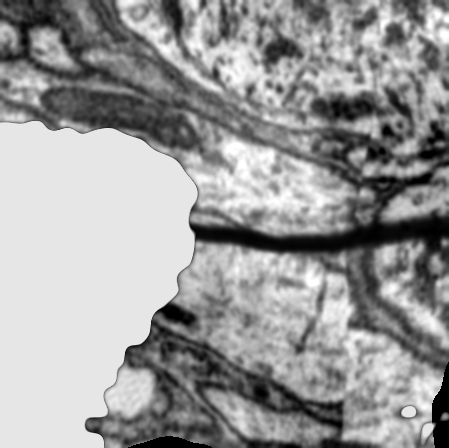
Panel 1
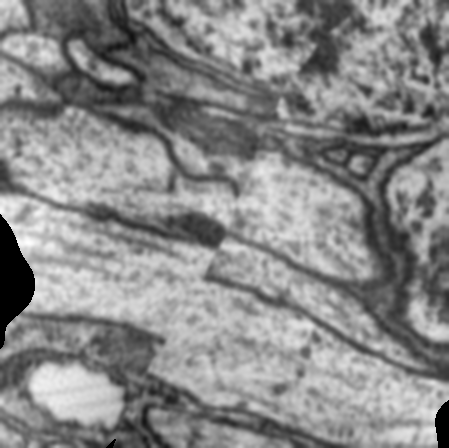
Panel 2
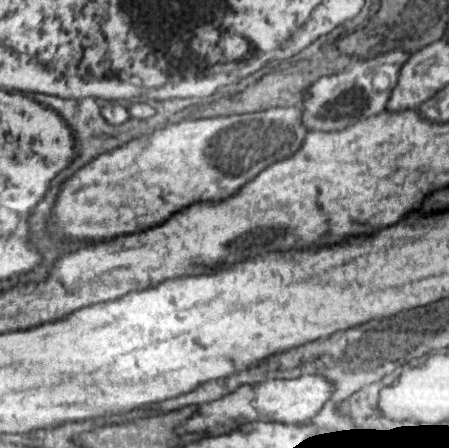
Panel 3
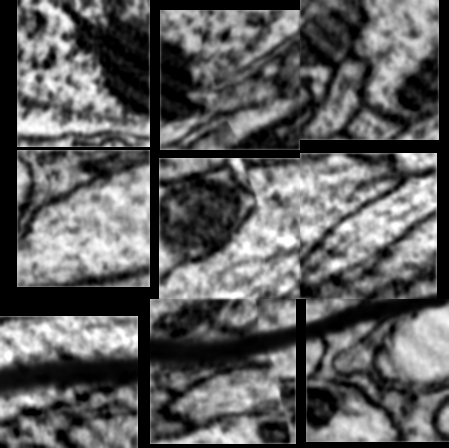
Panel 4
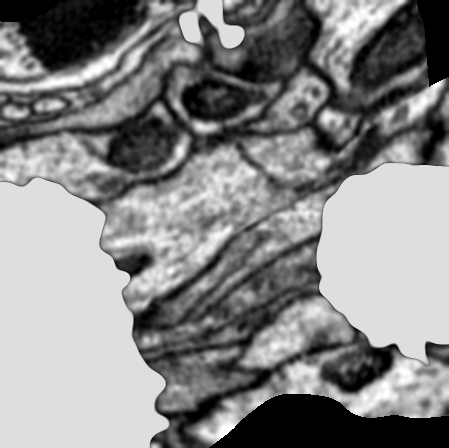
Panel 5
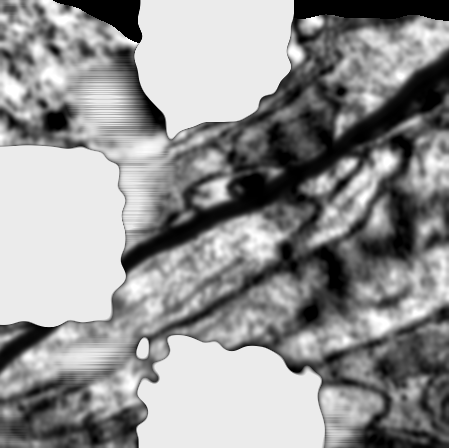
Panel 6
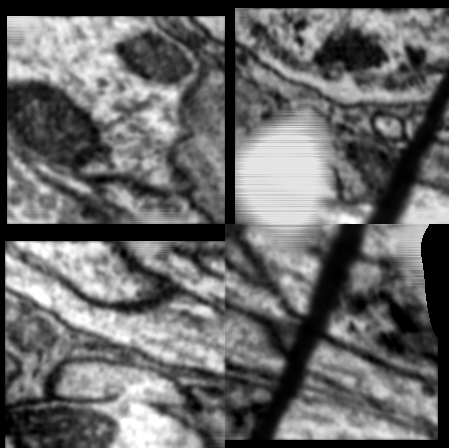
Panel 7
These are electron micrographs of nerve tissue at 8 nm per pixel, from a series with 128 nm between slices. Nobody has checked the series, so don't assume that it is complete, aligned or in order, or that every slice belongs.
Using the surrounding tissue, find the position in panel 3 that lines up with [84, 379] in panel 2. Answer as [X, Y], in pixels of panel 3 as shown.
[411, 384]

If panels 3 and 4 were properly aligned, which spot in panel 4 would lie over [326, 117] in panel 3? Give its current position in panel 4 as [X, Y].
[294, 140]

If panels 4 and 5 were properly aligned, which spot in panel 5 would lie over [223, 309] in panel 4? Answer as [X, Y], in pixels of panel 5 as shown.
[188, 248]

